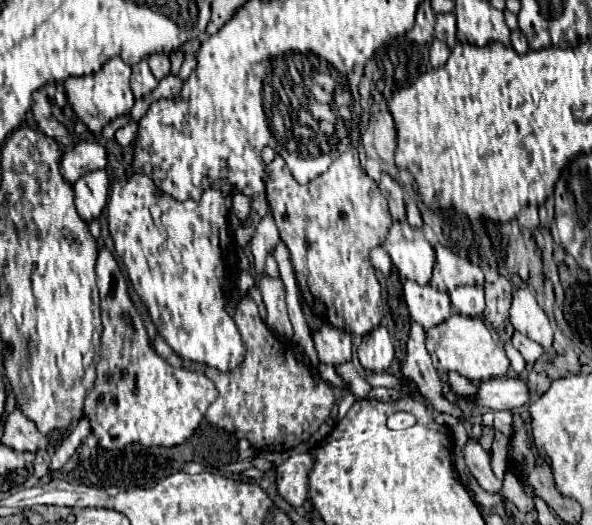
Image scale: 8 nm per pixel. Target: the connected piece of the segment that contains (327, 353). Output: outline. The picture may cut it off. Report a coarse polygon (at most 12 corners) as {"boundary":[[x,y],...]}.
{"boundary":[[324,324],[314,332],[320,362],[352,360],[348,332]]}

